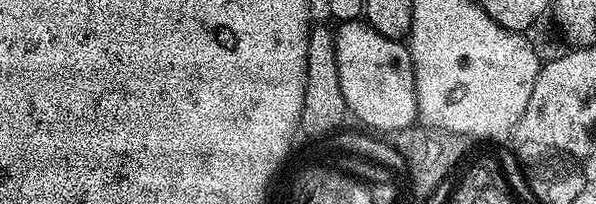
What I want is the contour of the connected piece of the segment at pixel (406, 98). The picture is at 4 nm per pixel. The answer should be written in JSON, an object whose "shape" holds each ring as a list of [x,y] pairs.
{"shape":[[[359,18],[335,25],[332,54],[336,58],[342,98],[349,113],[356,115],[365,129],[391,134],[417,123],[416,80],[407,43],[378,34],[378,30]]]}

